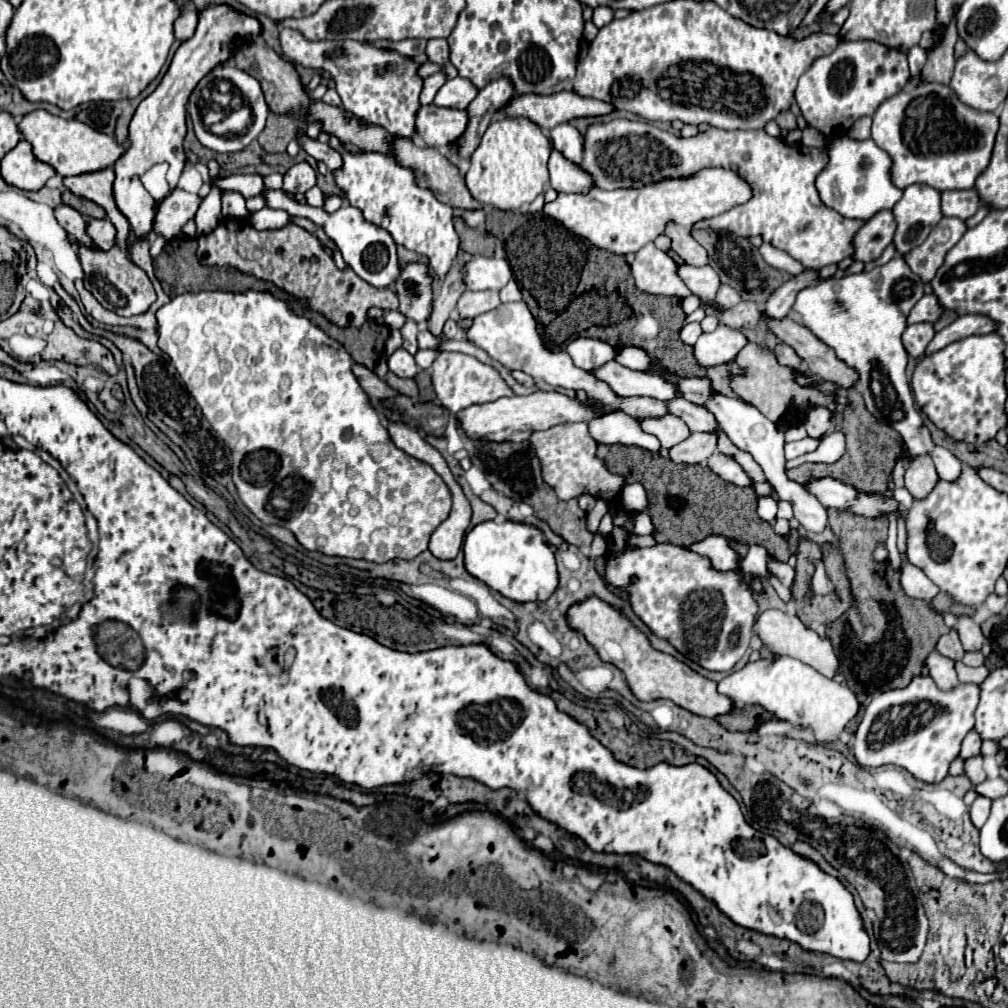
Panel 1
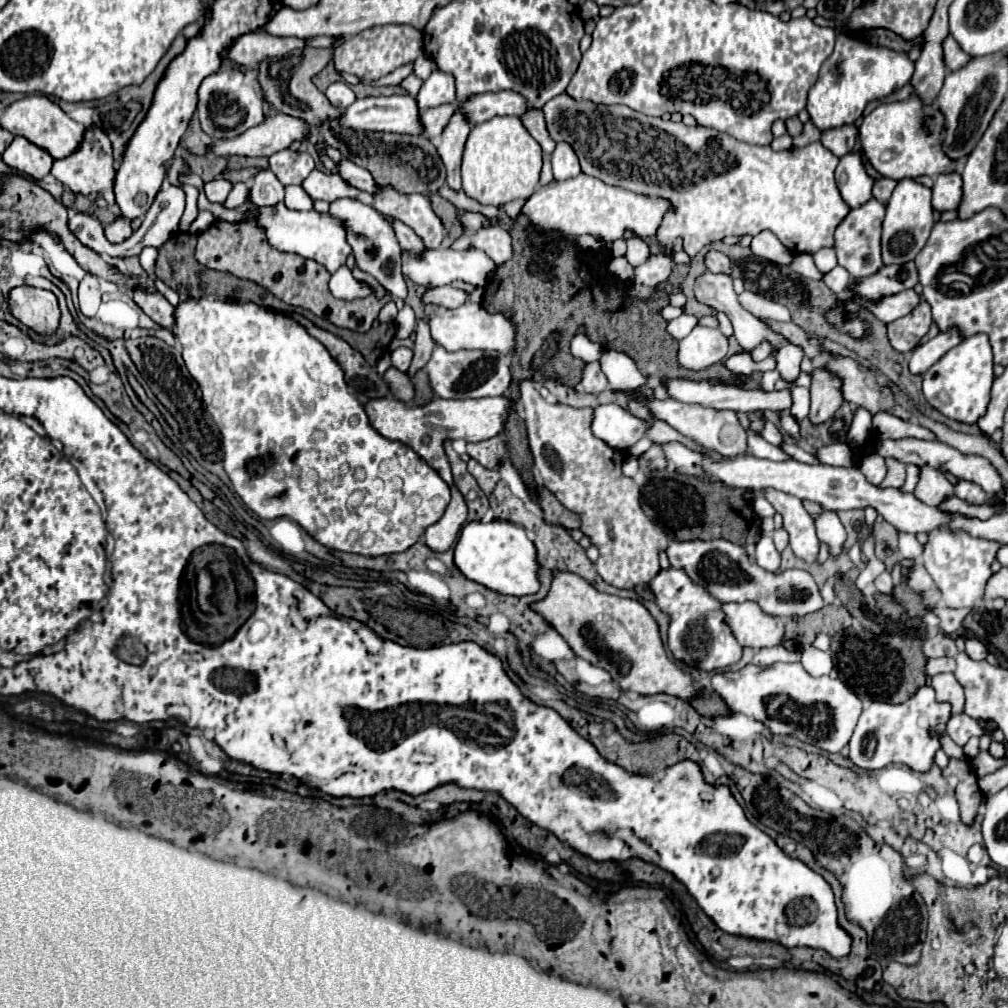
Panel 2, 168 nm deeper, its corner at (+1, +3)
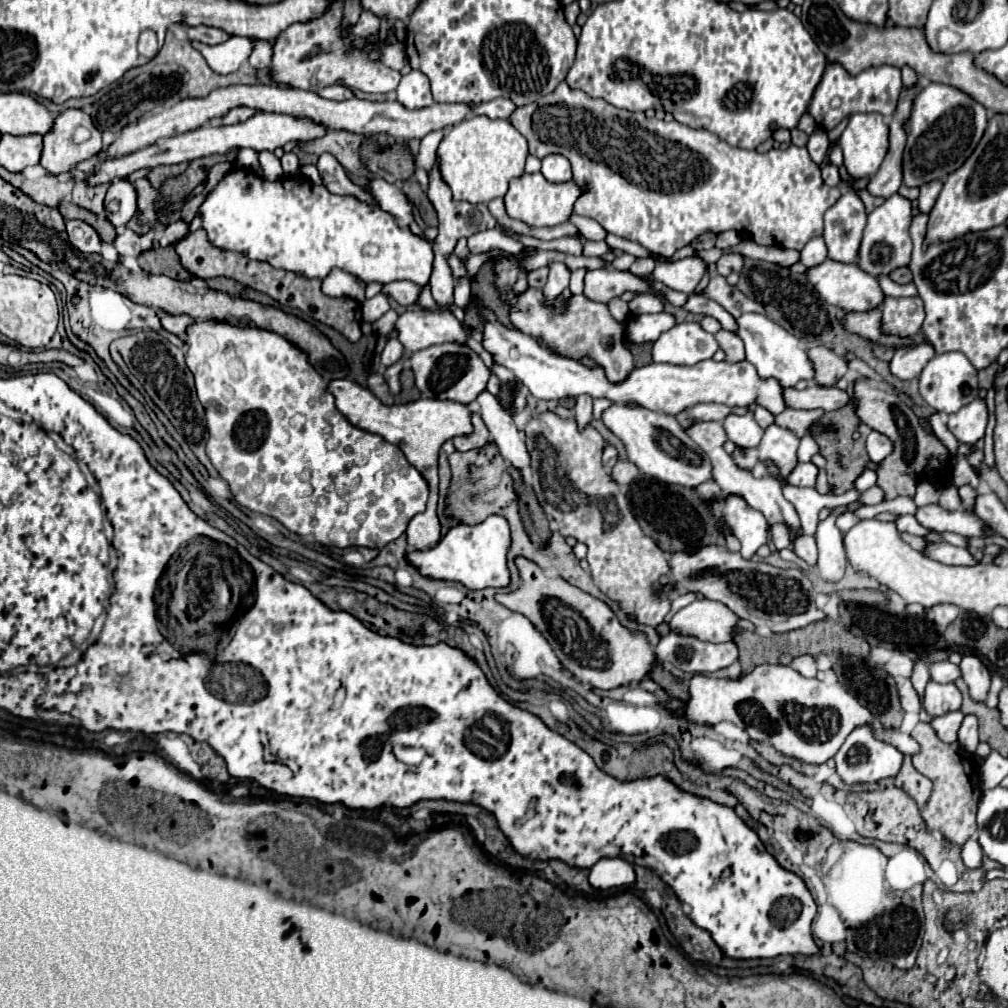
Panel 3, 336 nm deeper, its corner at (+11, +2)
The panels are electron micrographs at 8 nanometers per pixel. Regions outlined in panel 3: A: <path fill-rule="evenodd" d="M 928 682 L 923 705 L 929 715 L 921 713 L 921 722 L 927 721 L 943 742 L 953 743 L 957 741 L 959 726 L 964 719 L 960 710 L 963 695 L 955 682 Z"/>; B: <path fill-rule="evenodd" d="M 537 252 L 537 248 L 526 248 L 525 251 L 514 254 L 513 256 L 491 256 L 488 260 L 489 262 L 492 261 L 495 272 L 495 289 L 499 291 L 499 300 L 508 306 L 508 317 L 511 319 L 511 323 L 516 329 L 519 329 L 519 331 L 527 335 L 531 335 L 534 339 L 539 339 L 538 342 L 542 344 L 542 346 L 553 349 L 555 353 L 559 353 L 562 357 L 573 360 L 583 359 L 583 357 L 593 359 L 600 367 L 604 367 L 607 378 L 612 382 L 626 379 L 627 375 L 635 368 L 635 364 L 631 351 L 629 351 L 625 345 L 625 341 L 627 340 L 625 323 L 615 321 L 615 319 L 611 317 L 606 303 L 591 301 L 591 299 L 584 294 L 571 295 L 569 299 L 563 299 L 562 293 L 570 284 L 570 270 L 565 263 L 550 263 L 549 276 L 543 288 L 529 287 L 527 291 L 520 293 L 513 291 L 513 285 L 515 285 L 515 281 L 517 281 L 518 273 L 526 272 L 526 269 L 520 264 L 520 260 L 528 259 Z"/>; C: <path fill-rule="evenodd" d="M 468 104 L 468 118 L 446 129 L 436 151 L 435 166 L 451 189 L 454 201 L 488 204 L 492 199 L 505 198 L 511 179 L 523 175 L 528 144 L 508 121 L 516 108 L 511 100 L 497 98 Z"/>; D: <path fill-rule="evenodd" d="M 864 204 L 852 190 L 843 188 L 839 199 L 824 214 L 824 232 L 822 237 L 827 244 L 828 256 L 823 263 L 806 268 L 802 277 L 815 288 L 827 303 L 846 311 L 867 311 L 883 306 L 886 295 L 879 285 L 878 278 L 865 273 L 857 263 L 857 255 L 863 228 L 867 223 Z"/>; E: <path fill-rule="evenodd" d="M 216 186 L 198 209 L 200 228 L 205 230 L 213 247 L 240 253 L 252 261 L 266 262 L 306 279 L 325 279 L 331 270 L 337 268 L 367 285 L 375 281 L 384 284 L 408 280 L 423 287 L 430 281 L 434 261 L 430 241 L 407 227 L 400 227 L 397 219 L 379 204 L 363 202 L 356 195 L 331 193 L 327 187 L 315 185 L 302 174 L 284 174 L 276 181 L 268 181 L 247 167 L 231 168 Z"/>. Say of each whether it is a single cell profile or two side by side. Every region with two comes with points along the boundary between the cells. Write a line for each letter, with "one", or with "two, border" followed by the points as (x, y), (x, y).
A: two, border (959, 710), (950, 710), (938, 716), (928, 715)
B: two, border (542, 288), (545, 301), (550, 305), (561, 294)
C: two, border (469, 115), (485, 114), (491, 118), (507, 119)
D: two, border (827, 256), (836, 261), (853, 262), (855, 264)
E: one

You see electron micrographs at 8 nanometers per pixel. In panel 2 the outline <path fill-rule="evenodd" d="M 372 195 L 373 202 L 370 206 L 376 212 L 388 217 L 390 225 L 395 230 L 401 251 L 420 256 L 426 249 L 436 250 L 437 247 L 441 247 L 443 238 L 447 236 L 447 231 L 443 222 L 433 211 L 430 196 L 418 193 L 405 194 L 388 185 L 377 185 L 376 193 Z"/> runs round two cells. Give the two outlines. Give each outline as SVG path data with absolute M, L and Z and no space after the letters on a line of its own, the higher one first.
M377 185L371 207L388 218L406 224L421 238L426 249L441 247L447 236L445 225L437 217L431 205L430 196L399 192L388 185Z
M393 218L388 219L390 225L392 225L395 230L401 251L411 252L414 256L422 255L423 251L426 250L426 247L421 241L421 238L419 238L419 236L417 236L409 226L403 224L403 222L398 222L398 220Z

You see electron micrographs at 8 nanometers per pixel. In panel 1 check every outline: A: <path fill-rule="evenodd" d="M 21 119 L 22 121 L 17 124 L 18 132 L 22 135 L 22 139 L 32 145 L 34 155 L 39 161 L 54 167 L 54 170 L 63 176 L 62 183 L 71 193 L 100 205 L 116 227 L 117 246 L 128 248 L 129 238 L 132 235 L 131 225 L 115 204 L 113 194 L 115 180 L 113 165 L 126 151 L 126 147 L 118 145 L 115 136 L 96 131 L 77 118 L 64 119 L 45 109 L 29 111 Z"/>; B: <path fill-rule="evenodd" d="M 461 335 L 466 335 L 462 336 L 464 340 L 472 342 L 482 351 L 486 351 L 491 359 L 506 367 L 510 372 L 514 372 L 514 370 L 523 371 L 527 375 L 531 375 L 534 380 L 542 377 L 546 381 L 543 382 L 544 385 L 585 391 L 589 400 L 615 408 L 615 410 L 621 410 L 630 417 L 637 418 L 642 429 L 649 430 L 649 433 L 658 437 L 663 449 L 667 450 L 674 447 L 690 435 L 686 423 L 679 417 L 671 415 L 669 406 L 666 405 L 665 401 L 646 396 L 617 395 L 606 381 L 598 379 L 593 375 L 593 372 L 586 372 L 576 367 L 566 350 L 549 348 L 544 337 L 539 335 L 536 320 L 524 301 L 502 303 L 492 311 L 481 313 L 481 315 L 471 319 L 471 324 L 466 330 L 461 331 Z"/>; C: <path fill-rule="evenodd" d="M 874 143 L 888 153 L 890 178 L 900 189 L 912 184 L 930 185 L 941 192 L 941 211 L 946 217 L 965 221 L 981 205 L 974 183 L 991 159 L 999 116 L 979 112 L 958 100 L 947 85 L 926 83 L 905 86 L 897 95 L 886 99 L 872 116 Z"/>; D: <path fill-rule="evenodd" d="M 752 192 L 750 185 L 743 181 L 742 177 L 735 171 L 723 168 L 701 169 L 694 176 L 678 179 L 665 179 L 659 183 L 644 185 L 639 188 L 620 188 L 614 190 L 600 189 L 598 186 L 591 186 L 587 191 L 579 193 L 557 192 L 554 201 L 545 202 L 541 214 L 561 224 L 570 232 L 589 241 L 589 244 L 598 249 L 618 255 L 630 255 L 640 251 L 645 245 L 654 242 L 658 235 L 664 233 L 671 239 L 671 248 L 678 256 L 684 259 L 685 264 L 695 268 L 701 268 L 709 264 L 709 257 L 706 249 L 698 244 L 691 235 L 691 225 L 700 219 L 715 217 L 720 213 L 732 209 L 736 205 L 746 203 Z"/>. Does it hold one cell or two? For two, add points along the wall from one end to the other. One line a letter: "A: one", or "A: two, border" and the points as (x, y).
A: two, border (112, 168), (107, 165), (104, 168), (94, 169), (90, 172), (63, 176)
B: two, border (670, 414), (659, 419), (639, 420)
C: two, border (973, 188), (953, 188), (940, 191)
D: two, border (689, 229), (671, 221), (663, 232)

